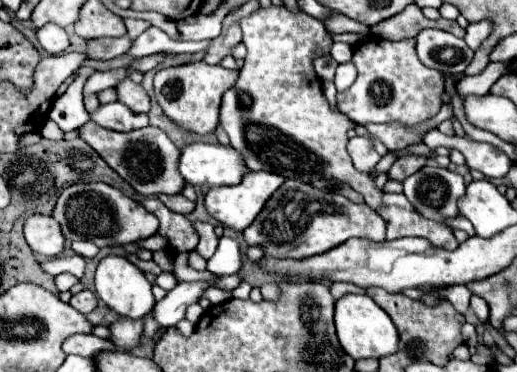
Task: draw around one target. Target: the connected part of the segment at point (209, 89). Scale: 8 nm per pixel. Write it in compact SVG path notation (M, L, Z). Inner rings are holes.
M205 61L179 65L163 69L155 75L155 97L163 109L163 113L181 129L197 133L197 135L209 135L215 131L219 123L219 105L221 95L235 85L239 73L223 69L221 65L207 65Z

